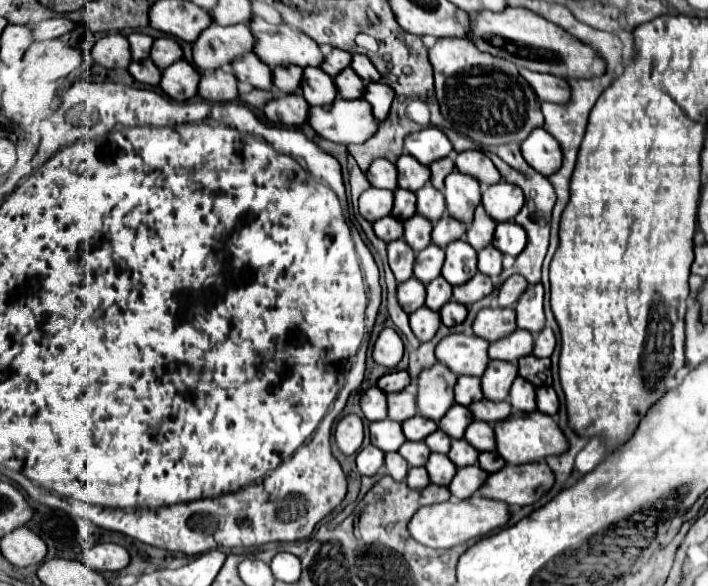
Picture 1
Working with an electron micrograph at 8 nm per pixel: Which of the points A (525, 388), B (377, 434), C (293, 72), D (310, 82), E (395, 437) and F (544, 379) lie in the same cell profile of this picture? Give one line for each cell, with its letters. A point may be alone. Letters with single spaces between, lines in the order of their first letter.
A
B E
C
D
F

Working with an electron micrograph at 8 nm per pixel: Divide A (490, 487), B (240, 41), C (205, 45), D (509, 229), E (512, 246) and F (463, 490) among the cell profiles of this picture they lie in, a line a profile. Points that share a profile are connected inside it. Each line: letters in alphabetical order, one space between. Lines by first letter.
A
B C
D E
F

